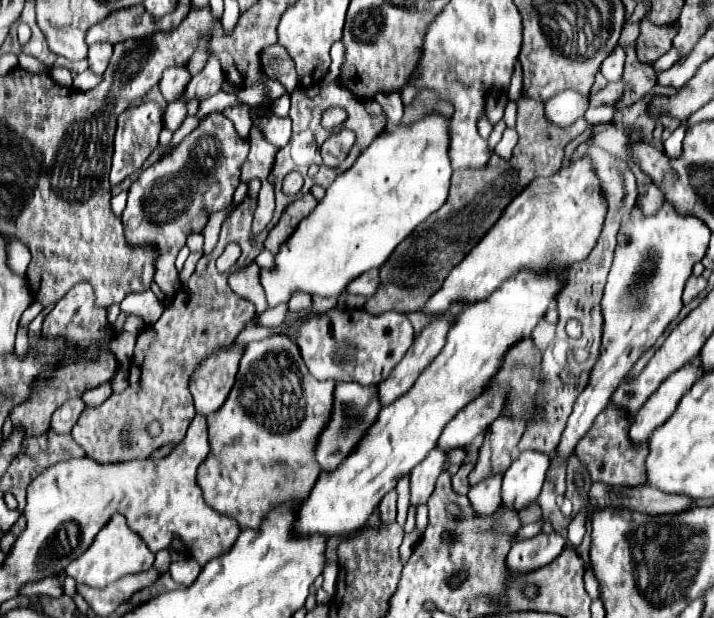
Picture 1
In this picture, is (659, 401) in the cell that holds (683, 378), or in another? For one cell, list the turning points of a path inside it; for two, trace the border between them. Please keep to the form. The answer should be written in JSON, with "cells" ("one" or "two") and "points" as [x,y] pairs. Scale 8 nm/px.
{"cells":"one","points":[[671,392]]}

